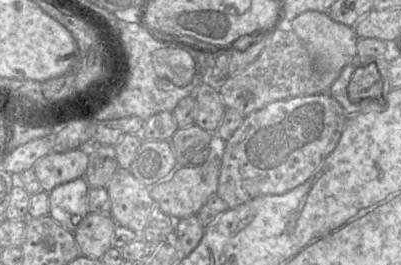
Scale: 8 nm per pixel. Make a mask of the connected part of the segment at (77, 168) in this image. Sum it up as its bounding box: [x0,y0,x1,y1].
[33,147,88,193]

